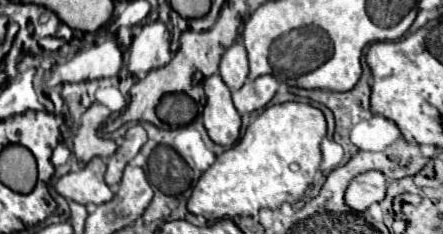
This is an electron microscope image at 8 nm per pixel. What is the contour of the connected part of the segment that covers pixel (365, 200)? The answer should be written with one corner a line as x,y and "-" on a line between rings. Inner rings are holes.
365,172
351,180
345,202
355,212
367,210
373,202
381,202
385,198
385,176
381,172

